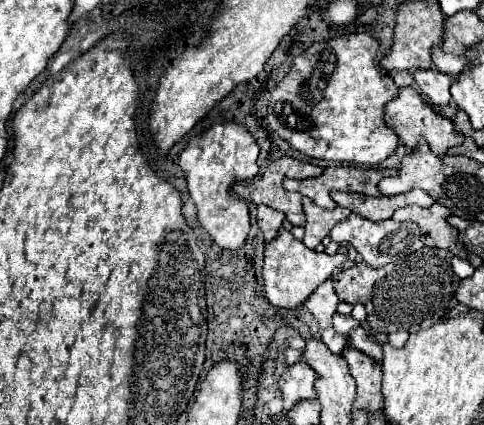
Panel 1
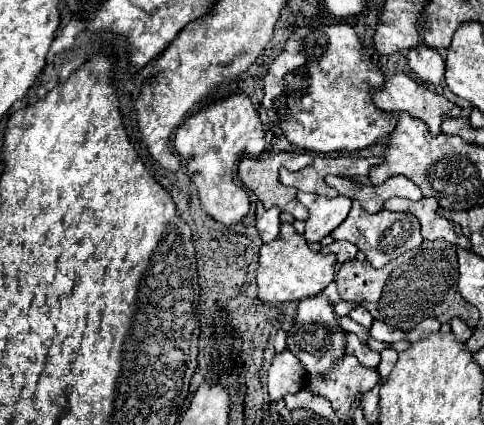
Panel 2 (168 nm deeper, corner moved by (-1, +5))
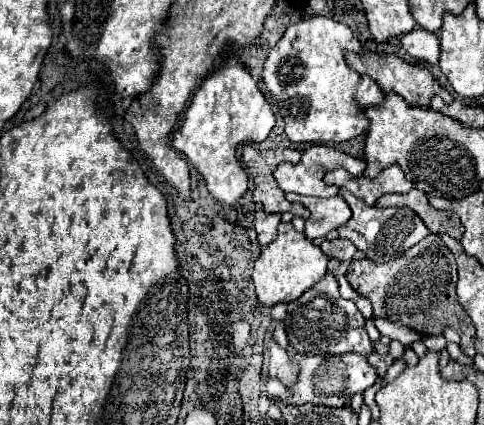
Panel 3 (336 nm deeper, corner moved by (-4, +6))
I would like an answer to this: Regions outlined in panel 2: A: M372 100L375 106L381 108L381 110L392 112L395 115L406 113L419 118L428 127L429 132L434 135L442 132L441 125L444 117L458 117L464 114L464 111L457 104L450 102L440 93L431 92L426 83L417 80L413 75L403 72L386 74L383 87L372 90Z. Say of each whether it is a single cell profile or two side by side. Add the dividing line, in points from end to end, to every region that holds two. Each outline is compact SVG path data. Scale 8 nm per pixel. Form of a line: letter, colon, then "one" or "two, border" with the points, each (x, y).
A: one

